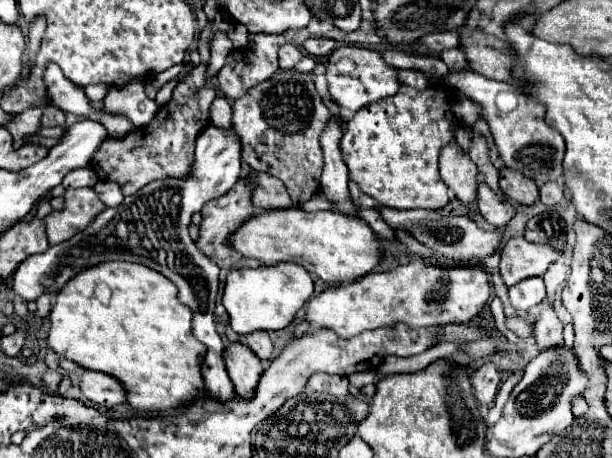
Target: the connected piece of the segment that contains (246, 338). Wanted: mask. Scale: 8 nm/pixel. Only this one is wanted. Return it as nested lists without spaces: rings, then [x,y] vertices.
[[[228,325],[228,327],[226,327],[226,337],[228,337],[230,341],[234,341],[234,343],[242,343],[242,345],[250,347],[260,361],[268,361],[268,359],[270,359],[270,353],[272,353],[272,347],[274,347],[274,345],[272,345],[272,341],[270,341],[270,337],[268,337],[266,331],[256,331],[256,333],[252,333],[252,335],[236,335],[236,333],[230,329],[230,325]]]

